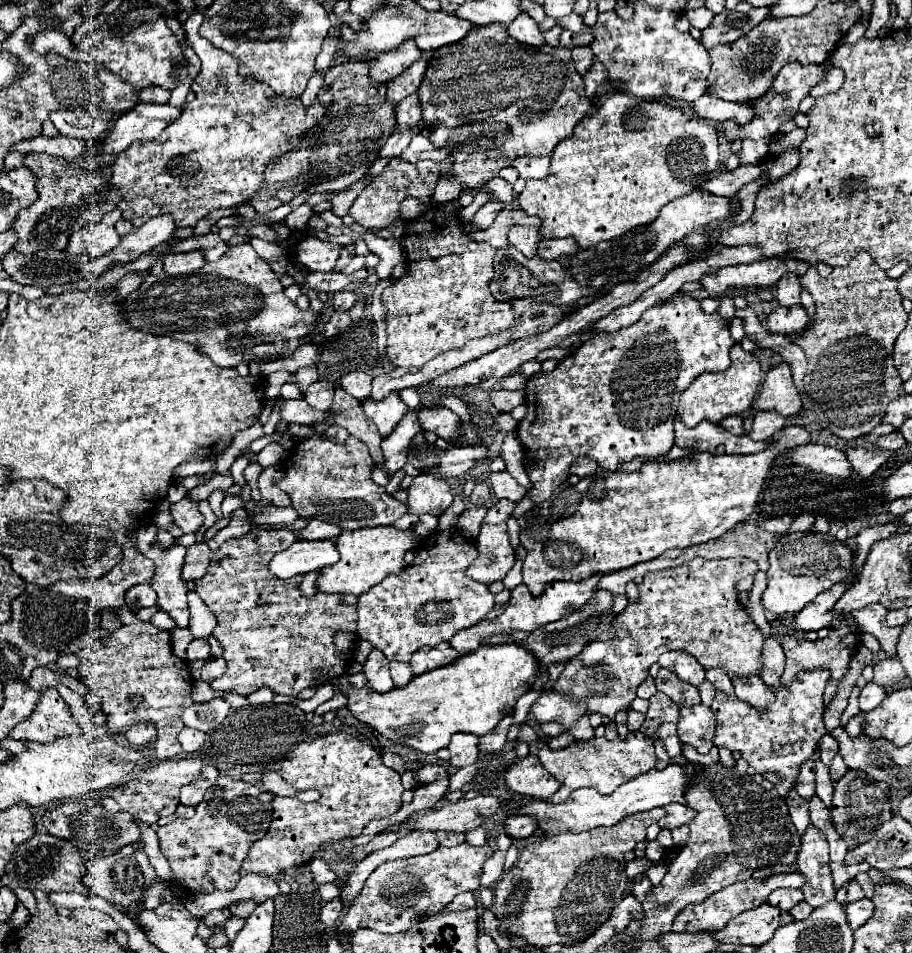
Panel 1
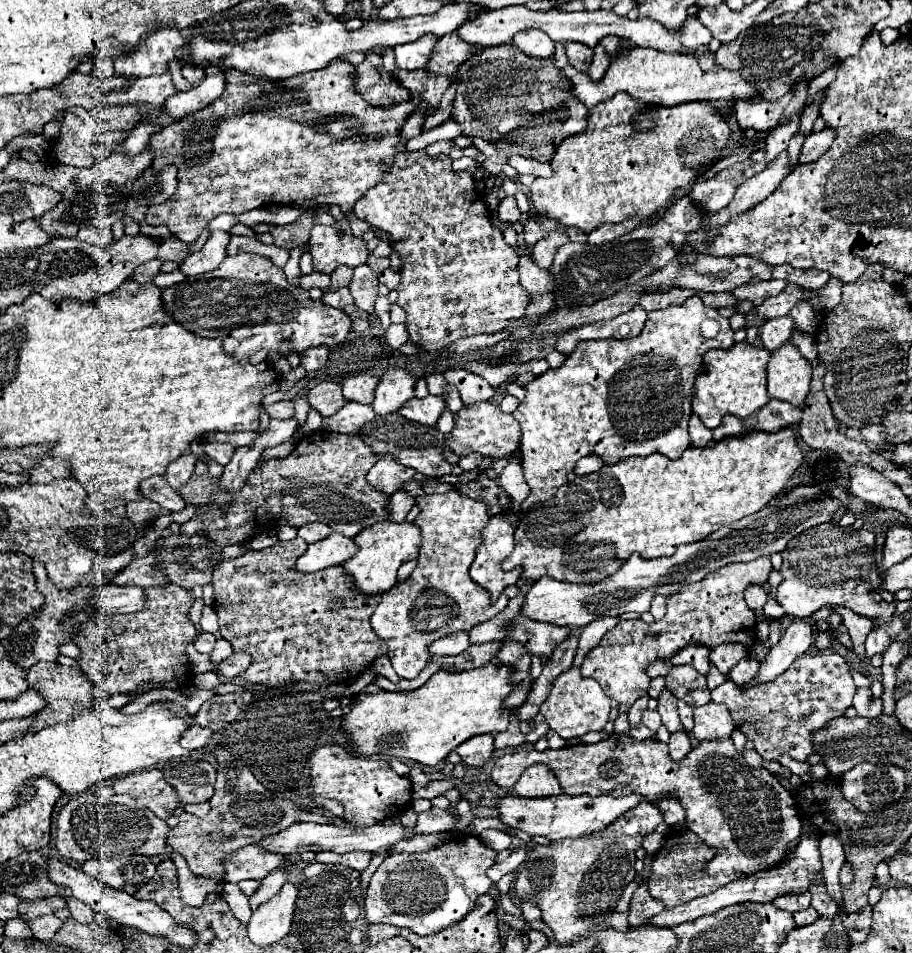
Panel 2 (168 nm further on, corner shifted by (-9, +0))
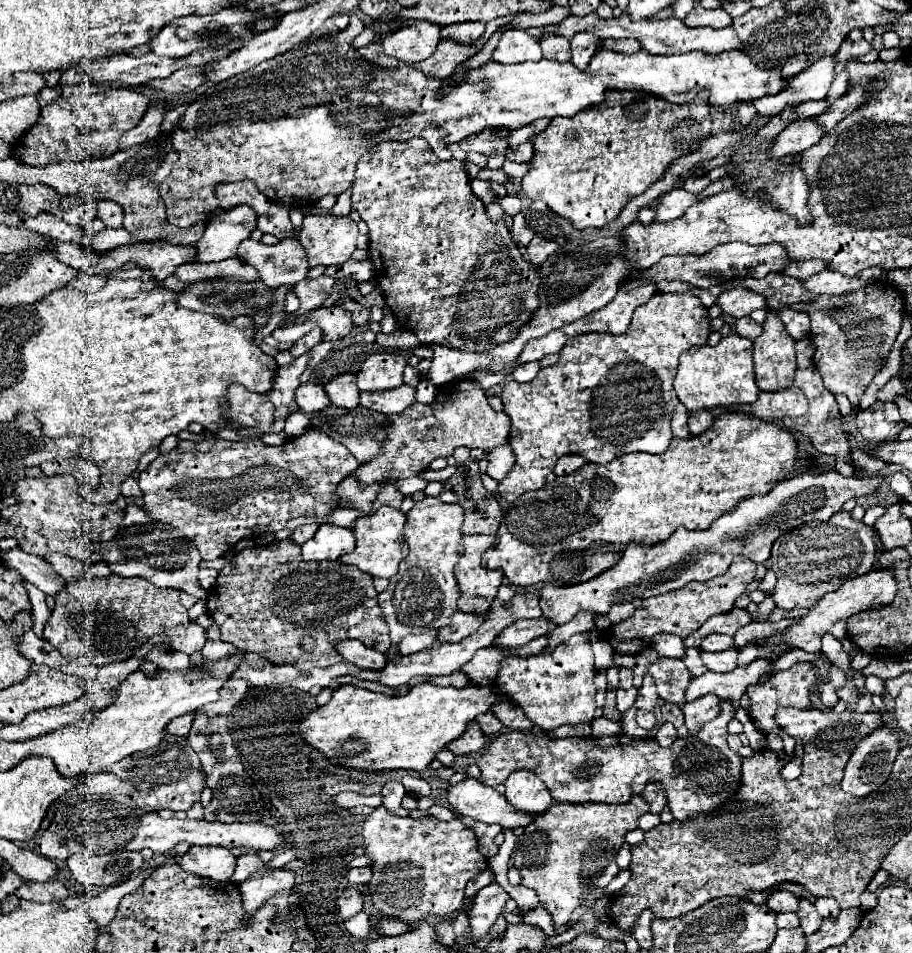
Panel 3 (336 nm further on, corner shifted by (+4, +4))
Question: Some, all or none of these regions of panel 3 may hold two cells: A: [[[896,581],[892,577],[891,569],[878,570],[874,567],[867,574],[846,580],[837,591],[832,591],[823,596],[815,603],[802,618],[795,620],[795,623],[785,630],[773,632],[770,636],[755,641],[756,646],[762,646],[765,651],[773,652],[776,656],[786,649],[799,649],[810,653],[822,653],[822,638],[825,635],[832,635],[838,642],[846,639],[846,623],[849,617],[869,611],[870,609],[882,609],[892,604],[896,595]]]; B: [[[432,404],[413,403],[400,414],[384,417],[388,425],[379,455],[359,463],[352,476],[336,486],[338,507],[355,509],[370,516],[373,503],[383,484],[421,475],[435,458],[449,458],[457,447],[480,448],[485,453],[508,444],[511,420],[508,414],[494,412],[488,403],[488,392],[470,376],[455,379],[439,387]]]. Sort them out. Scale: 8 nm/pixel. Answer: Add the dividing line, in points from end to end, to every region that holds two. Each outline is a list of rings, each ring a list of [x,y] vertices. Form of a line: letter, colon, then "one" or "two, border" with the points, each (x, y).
A: one
B: two, border (351, 476), (362, 485), (376, 484), (378, 482), (382, 484)

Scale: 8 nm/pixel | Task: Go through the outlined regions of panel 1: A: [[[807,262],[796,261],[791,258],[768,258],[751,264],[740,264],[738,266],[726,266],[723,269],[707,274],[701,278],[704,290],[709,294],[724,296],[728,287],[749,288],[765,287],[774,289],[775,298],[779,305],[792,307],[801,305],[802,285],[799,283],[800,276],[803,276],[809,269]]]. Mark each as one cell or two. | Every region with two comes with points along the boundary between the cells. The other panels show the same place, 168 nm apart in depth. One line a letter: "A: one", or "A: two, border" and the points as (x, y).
A: two, border (798, 277), (788, 271), (778, 280), (774, 288)

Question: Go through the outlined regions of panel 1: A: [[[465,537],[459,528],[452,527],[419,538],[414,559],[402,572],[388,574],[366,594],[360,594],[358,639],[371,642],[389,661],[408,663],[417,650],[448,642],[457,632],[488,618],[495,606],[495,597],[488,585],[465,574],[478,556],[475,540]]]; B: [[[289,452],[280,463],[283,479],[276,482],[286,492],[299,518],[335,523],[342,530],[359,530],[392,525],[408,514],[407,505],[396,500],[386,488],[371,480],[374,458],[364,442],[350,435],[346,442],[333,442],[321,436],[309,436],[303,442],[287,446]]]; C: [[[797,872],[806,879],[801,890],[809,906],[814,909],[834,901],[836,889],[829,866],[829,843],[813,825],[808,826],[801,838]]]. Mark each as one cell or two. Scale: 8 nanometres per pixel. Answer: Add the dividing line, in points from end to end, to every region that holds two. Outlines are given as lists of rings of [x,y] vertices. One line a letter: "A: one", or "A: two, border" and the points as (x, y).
A: one
B: one
C: one

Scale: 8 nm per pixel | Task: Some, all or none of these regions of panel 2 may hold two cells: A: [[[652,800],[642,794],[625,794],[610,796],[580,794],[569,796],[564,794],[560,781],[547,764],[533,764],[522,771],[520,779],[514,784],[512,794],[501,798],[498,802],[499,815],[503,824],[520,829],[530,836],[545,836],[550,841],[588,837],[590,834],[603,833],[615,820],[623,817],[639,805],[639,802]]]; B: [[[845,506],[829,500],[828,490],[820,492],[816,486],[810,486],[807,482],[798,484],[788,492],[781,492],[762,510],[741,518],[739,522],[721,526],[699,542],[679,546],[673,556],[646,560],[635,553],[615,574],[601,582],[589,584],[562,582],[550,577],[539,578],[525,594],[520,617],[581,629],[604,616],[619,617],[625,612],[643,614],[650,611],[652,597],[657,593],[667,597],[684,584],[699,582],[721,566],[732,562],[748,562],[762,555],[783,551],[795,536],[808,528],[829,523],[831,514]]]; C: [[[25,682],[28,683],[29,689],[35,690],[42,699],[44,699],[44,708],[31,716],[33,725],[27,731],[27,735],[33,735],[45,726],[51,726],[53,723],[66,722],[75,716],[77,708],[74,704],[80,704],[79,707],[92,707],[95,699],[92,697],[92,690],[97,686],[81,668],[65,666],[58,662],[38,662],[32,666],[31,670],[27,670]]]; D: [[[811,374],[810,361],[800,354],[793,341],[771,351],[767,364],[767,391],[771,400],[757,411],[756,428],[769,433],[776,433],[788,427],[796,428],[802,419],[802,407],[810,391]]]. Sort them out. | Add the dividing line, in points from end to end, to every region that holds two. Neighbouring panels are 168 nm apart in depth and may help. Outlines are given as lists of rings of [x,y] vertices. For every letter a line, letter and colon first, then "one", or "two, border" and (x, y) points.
A: two, border (562, 793), (541, 797), (524, 797), (512, 794)
B: one
C: one
D: two, border (771, 399), (782, 399), (801, 407)

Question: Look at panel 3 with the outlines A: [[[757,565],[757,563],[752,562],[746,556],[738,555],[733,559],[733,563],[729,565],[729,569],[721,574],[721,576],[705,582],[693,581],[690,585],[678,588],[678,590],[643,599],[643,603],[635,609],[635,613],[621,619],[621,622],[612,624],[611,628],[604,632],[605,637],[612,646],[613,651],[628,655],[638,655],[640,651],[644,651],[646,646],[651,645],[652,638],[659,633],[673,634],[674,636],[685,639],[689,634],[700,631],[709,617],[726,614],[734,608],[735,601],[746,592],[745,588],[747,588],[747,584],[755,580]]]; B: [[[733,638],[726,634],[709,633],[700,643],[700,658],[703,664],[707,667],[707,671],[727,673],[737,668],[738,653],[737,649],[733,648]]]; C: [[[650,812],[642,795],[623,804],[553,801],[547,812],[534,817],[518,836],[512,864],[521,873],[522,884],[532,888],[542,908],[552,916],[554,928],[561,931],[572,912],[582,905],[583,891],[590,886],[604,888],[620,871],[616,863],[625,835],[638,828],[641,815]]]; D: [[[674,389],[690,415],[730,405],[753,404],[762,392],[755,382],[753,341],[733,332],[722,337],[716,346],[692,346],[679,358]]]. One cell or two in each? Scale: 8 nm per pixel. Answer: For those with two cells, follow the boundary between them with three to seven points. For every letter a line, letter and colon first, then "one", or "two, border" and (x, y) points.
A: one
B: two, border (732, 648), (721, 651), (700, 650)
C: one
D: one

